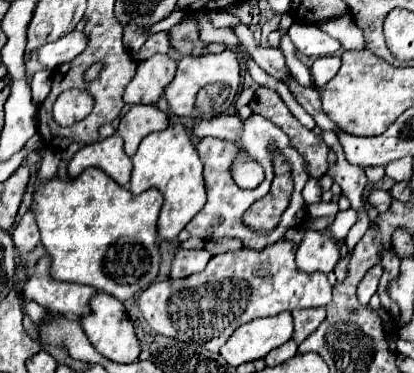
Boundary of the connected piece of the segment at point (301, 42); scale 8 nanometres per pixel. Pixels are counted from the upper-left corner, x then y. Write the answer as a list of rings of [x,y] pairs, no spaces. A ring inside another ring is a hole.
[[[293,23],[289,27],[287,35],[291,37],[297,51],[301,51],[307,57],[327,57],[327,55],[339,53],[339,49],[341,49],[341,43],[337,39],[329,37],[315,25]]]

